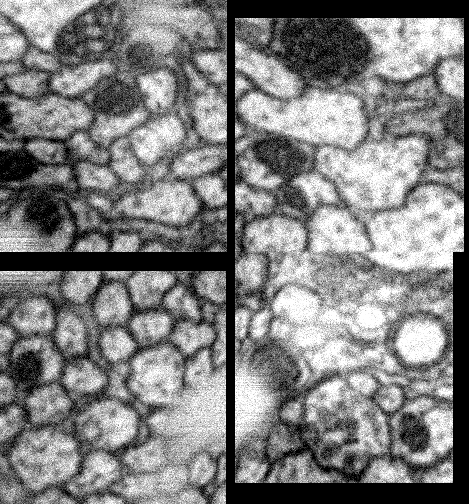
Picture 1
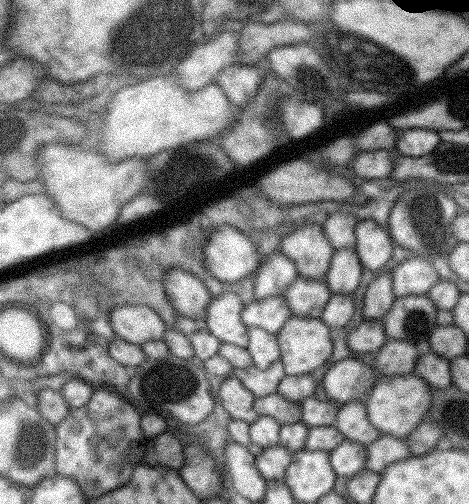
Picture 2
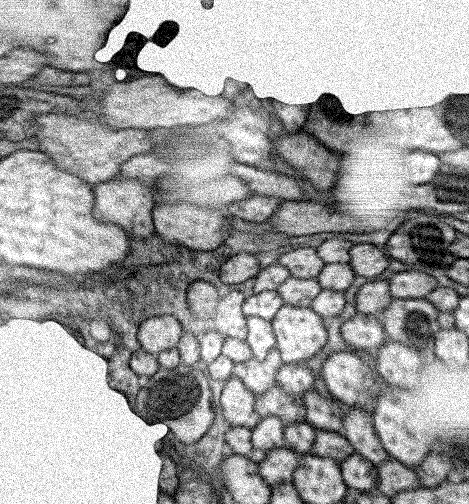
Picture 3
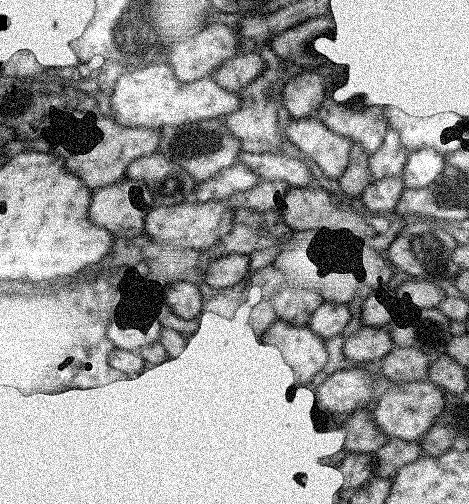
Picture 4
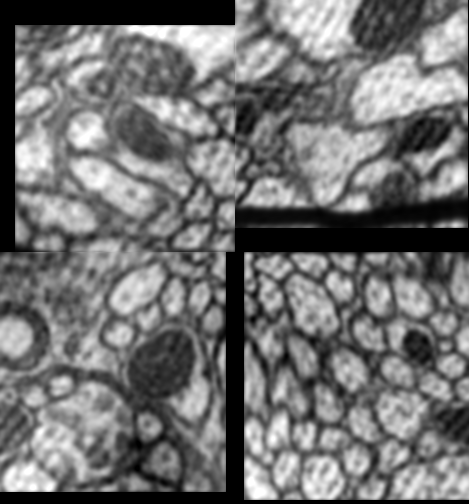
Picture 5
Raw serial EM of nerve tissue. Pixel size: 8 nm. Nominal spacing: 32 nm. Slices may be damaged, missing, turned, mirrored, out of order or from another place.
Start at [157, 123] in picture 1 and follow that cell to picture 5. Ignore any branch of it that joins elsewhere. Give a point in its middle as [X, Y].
[137, 198]

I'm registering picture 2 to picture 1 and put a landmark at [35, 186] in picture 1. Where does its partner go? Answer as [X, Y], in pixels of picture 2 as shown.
[431, 179]

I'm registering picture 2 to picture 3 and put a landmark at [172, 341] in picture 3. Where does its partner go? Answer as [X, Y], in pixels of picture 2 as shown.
[155, 334]

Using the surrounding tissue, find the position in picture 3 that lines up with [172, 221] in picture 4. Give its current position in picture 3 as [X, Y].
[177, 220]

